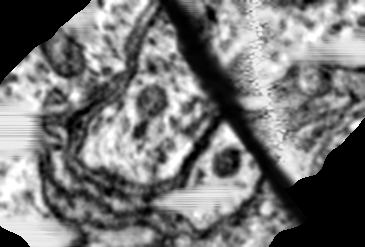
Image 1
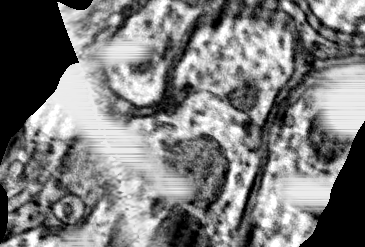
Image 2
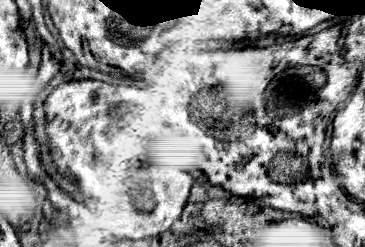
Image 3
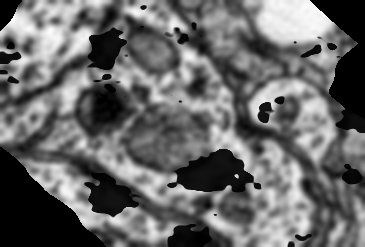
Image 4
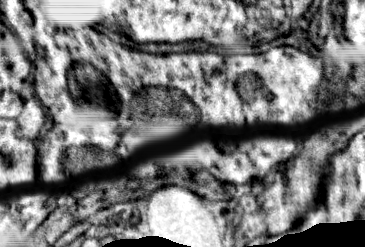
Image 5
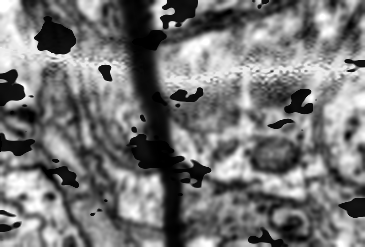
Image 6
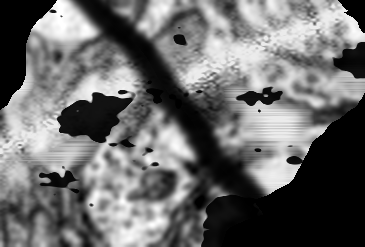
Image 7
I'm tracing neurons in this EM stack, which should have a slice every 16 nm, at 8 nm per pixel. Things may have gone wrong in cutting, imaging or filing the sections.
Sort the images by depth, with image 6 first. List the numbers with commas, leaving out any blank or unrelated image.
6, 3, 4, 2, 7, 5, 1

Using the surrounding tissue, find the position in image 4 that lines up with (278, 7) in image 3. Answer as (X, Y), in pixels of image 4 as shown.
(68, 188)

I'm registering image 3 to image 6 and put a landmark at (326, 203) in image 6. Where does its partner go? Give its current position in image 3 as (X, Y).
(331, 218)

